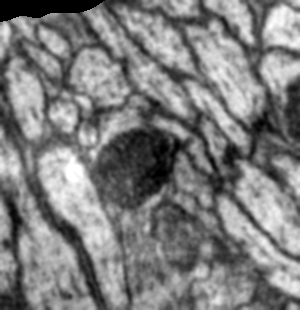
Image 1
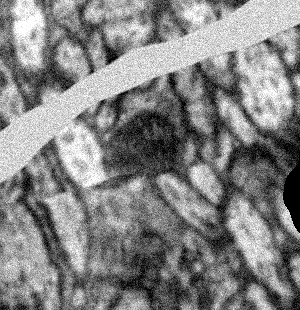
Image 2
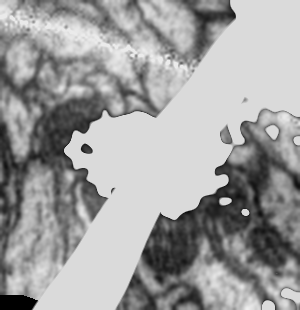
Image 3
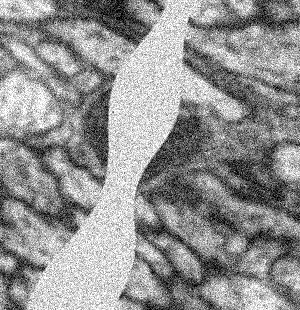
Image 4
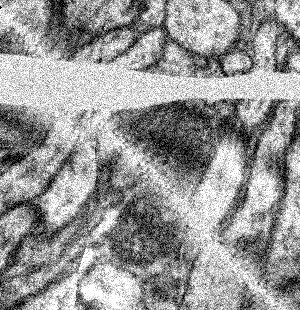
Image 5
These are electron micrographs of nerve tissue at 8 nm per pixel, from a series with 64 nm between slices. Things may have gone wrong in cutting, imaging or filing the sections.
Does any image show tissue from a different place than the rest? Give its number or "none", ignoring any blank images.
none

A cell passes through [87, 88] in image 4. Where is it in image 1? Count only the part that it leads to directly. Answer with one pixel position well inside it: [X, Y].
[86, 136]

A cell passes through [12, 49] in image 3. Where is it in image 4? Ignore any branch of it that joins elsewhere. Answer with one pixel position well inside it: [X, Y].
[62, 59]

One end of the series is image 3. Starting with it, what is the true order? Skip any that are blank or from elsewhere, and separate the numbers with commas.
3, 5, 1, 2, 4

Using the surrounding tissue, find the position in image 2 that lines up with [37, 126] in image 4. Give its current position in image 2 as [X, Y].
[152, 26]

